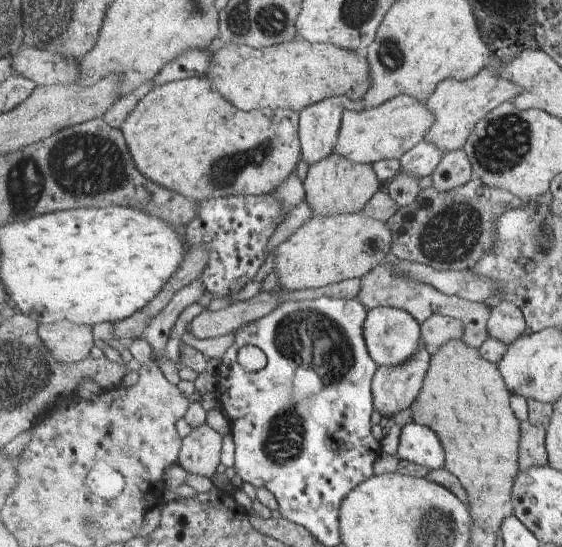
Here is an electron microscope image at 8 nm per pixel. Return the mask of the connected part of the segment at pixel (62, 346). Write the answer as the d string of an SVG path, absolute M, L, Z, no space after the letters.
M64 320L39 325L39 335L62 364L80 363L94 348L93 325Z

